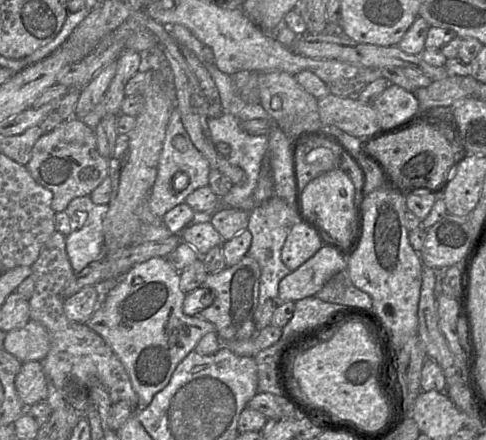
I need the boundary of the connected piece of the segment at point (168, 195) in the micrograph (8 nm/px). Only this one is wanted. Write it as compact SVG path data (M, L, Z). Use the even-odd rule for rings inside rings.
M175 107L170 115L158 164L157 176L149 196L149 209L155 216L162 218L168 211L184 203L186 198L200 187L208 185L210 164L194 146L188 135L181 114ZM178 173L185 175L179 176Z

